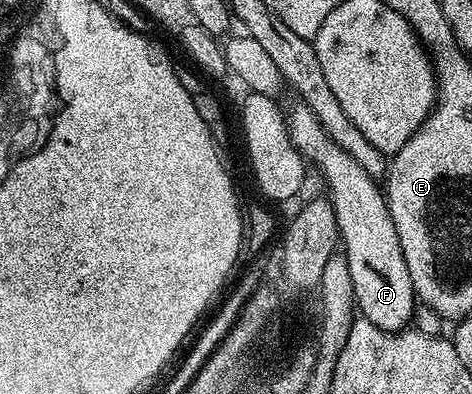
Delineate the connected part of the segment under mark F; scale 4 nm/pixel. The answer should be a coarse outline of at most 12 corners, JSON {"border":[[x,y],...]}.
{"border":[[307,105],[285,118],[322,172],[362,320],[408,328],[417,298],[376,180]]}

